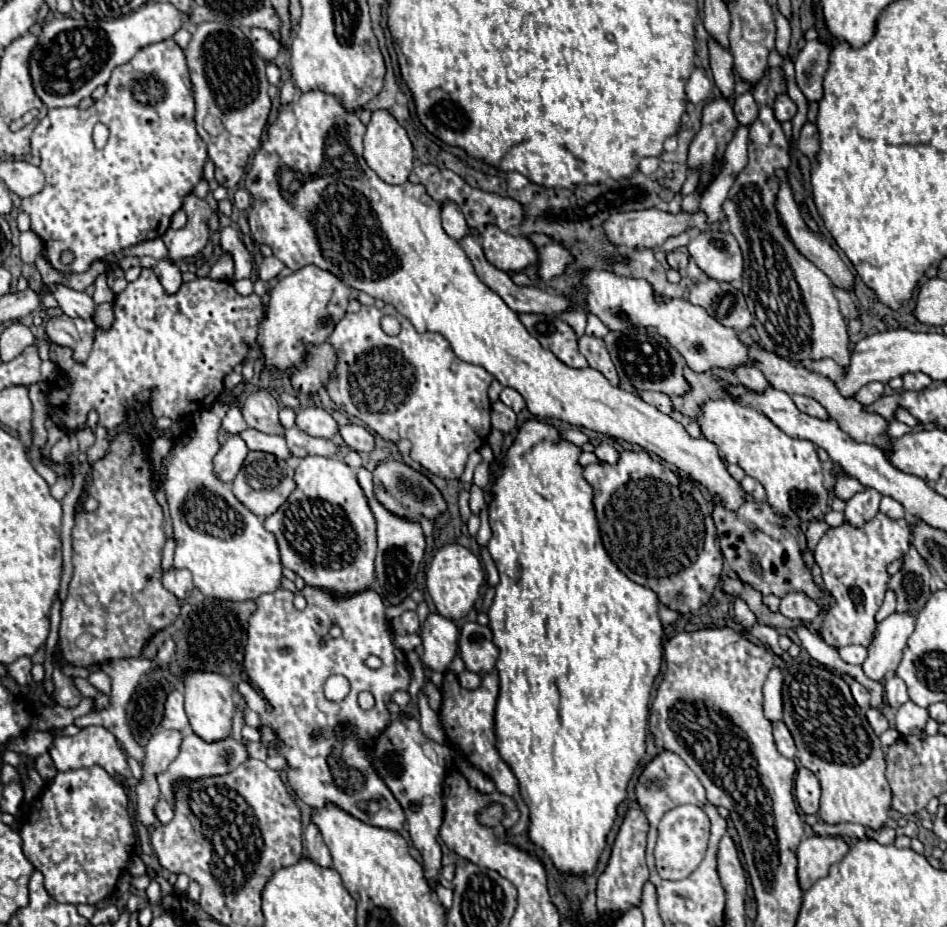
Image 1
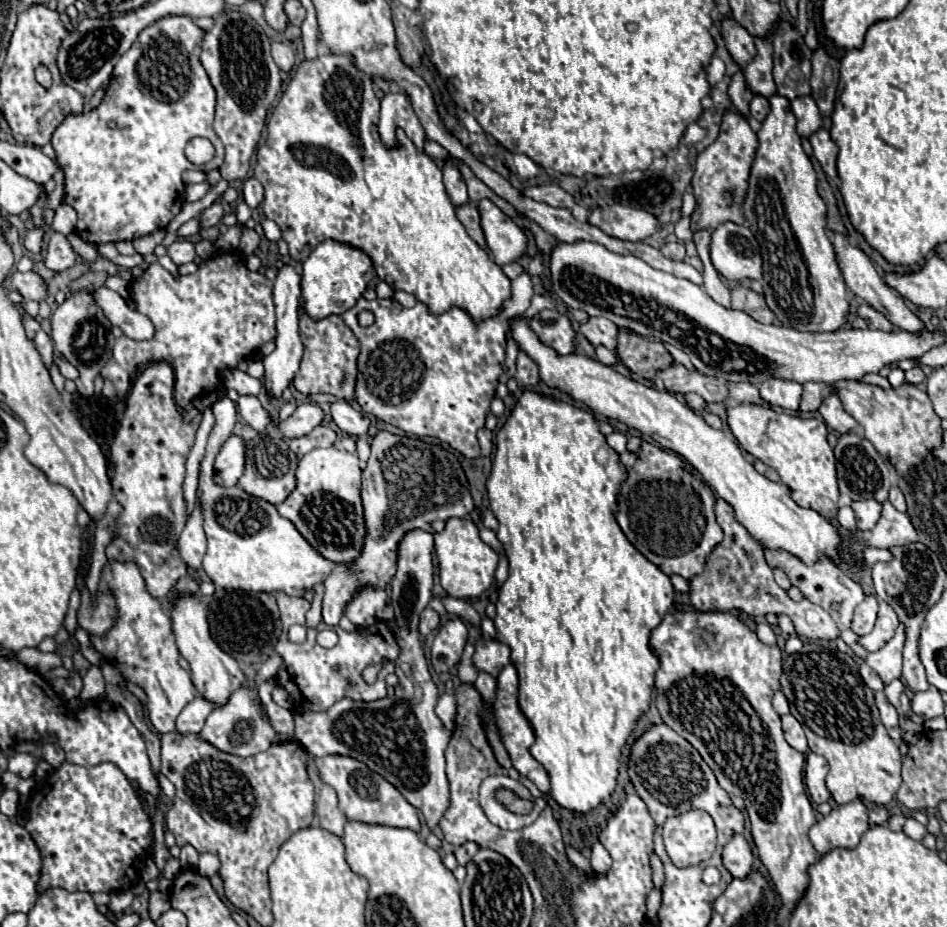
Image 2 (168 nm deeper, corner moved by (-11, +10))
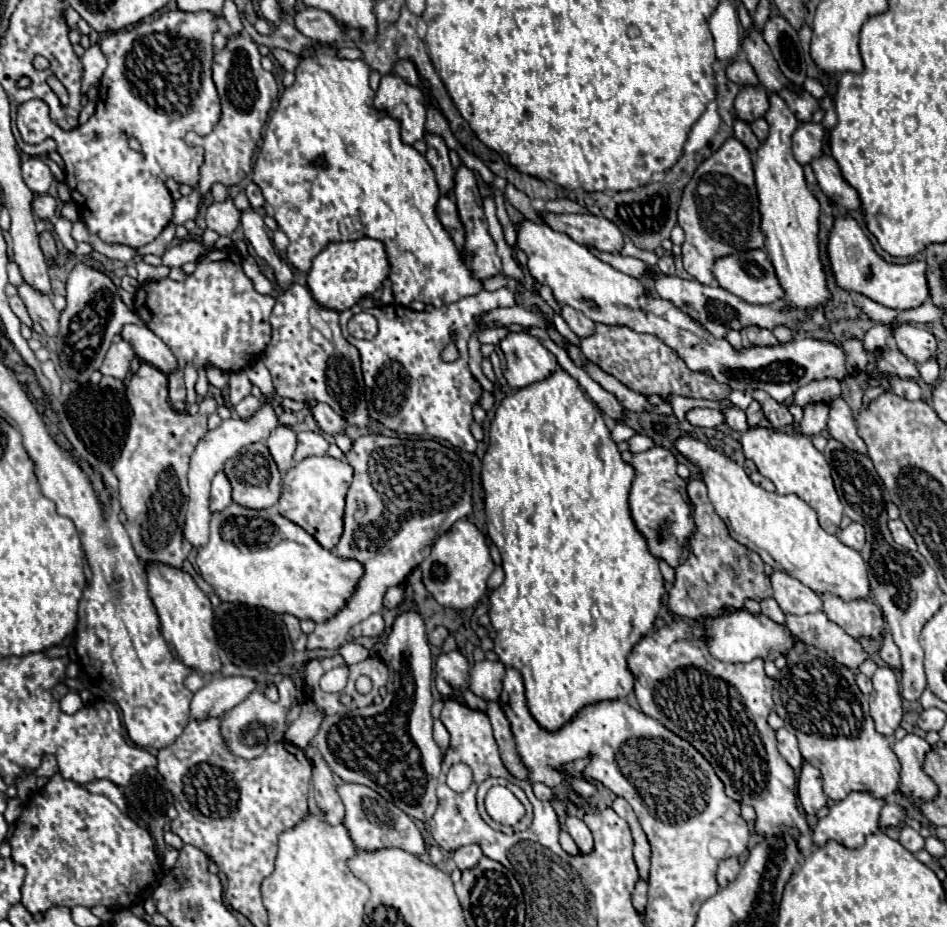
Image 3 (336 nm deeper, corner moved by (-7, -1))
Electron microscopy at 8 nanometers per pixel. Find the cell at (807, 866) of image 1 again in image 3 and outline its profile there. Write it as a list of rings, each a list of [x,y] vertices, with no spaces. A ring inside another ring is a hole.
[[[851,792],[845,800],[841,802],[835,802],[831,808],[829,808],[829,814],[817,822],[815,830],[813,830],[813,844],[815,846],[825,846],[829,840],[835,840],[847,848],[861,848],[865,838],[869,834],[875,834],[877,828],[877,818],[879,818],[879,812],[883,808],[883,800],[879,798],[873,798],[871,794],[867,792]]]

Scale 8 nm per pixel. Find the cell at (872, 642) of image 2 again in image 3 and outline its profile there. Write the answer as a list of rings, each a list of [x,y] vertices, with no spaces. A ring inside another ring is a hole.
[[[883,630],[883,638],[881,638],[881,644],[879,644],[879,656],[883,662],[887,662],[889,666],[901,670],[901,662],[899,662],[899,648],[895,646],[891,634],[887,630]]]

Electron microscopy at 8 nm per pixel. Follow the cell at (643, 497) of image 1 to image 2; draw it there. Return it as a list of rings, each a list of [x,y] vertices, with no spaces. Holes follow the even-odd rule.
[[[643,443],[637,463],[629,469],[629,477],[621,485],[617,521],[627,539],[651,563],[659,565],[667,575],[677,573],[691,579],[703,571],[707,555],[723,539],[723,531],[715,521],[713,503],[713,491],[683,469],[679,455]]]

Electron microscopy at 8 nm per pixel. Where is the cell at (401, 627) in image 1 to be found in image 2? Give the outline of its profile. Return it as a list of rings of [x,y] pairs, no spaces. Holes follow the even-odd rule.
[[[427,607],[423,613],[421,613],[421,623],[419,623],[419,631],[421,631],[421,637],[427,637],[431,631],[435,631],[437,627],[441,625],[441,619],[439,615]]]

